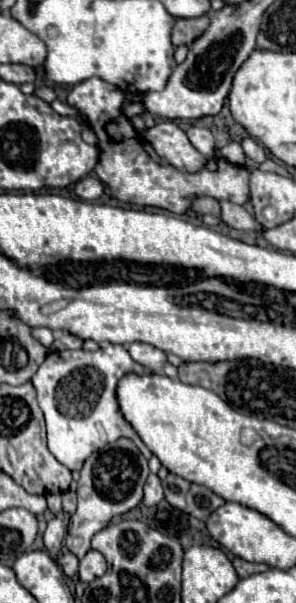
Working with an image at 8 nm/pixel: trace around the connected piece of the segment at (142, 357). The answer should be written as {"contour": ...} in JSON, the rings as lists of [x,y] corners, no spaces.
{"contour":[[[131,343],[127,349],[129,349],[131,357],[137,363],[141,363],[145,369],[149,369],[153,373],[163,373],[163,365],[167,363],[167,355],[161,349],[147,345],[147,343]]]}

